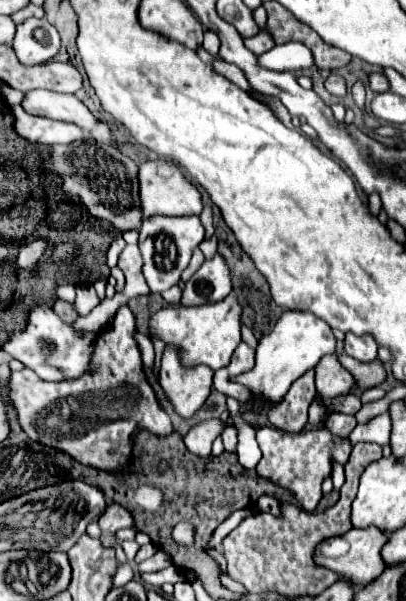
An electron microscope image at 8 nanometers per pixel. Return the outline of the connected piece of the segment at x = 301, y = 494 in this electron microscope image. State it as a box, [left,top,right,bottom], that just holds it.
[257,428,351,512]

